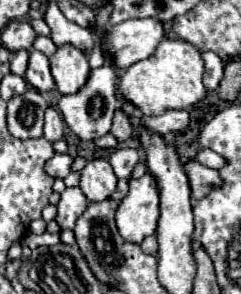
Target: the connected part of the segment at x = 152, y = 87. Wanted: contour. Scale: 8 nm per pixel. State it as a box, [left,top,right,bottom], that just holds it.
[119,39,207,115]

